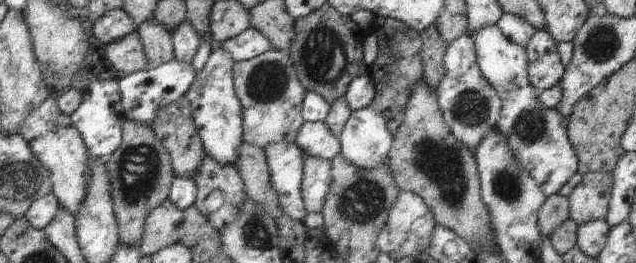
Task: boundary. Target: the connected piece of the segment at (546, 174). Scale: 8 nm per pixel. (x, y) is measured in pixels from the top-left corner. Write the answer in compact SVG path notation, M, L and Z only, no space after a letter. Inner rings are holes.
M494 24L483 27L473 34L477 62L482 75L497 91L502 100L501 116L498 118L496 129L505 137L505 142L516 158L518 165L526 170L530 177L541 187L546 197L558 194L562 186L579 169L579 159L567 136L569 118L563 116L558 110L548 109L538 99L539 91L530 83L528 73L528 58L525 48L510 41Z

